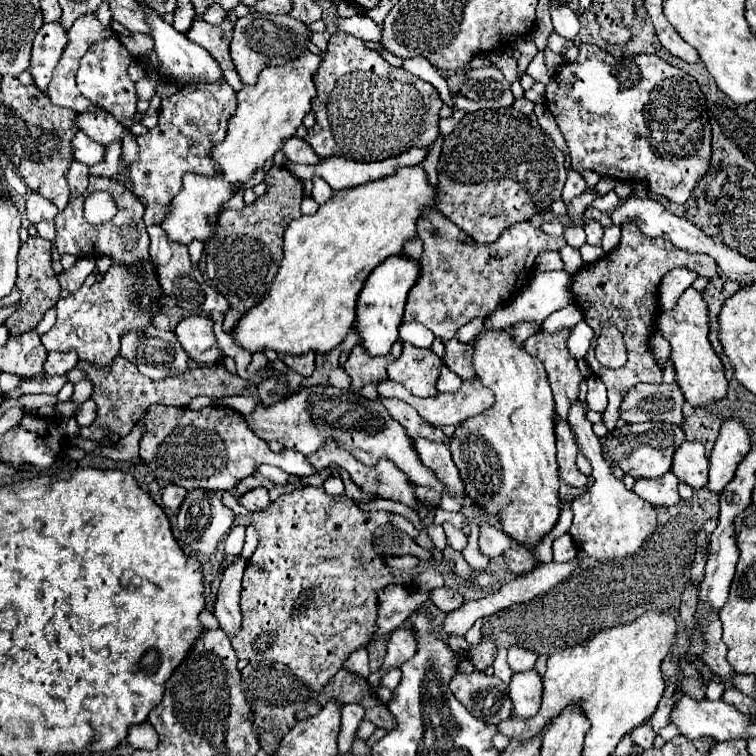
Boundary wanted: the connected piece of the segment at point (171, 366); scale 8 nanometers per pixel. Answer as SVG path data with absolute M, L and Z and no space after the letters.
M155 326L145 328L141 332L125 334L121 338L121 356L137 364L139 372L143 372L143 376L149 376L151 380L163 380L165 376L179 376L181 372L189 370L189 356L177 342L175 334L169 330L159 330Z

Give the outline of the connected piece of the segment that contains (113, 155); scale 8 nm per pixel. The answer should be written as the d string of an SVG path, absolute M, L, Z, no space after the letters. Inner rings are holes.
M111 144L111 146L107 146L107 152L105 152L105 158L101 160L101 164L97 164L97 166L91 166L89 168L89 174L91 176L107 176L107 178L111 178L111 176L115 176L115 174L127 174L127 168L121 164L121 144Z

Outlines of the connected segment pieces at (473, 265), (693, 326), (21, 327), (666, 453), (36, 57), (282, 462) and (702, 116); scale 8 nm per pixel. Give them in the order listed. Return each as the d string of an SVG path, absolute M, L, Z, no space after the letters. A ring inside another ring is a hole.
M429 210L421 216L417 222L419 238L423 240L423 256L419 260L421 272L417 278L417 284L409 290L407 304L405 304L405 316L403 322L419 322L427 326L435 336L439 336L443 342L449 342L457 330L467 324L473 318L485 318L497 310L497 306L505 300L509 300L513 294L521 290L525 280L531 276L535 258L541 250L561 250L565 246L563 238L547 236L539 226L533 222L519 222L511 228L507 228L499 240L491 244L475 244L461 228L457 228L449 218L445 218L439 210Z
M687 288L679 298L677 306L659 316L659 332L671 344L671 360L677 372L677 384L685 396L685 400L693 408L705 408L717 400L721 400L727 392L725 368L719 356L715 354L709 342L709 308L695 288Z
M29 238L27 242L21 244L21 252L19 252L19 270L17 270L17 282L15 288L21 292L21 300L17 302L17 310L5 320L5 326L9 330L9 334L25 334L27 330L33 330L43 314L55 306L55 302L59 300L59 284L57 284L57 274L51 268L51 246L53 242L47 242L43 238Z
M643 422L643 424L627 424L623 428L611 430L601 438L601 448L605 460L611 466L619 466L625 474L633 478L659 478L671 470L671 460L675 450L685 440L685 434L675 424L665 422Z
M61 22L43 24L33 40L33 56L29 72L33 74L35 86L45 92L47 84L51 82L51 74L67 46L67 30L61 26Z
M153 404L145 410L141 422L145 426L139 450L141 460L157 478L185 490L233 490L239 480L253 474L261 464L279 466L287 474L299 477L317 474L302 453L287 448L273 452L267 442L247 426L247 420L231 408L209 406L203 410L189 410Z
M581 44L579 50L575 62L563 64L553 74L545 92L545 104L569 146L573 170L595 170L621 182L645 180L653 188L653 194L665 196L675 204L685 204L695 184L707 174L711 158L711 124L697 80L655 54L615 58L595 44Z

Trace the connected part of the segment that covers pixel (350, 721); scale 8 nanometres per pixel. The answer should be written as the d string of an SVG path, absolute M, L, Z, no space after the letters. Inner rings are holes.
M357 703L347 704L343 706L343 716L341 716L341 732L339 732L339 754L345 754L351 744L353 744L353 736L355 736L355 730L361 722L361 718L364 718L365 709L362 705Z

